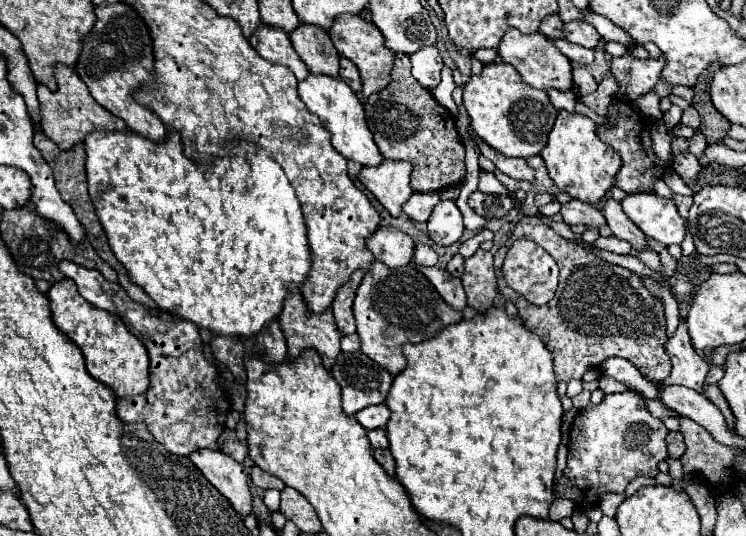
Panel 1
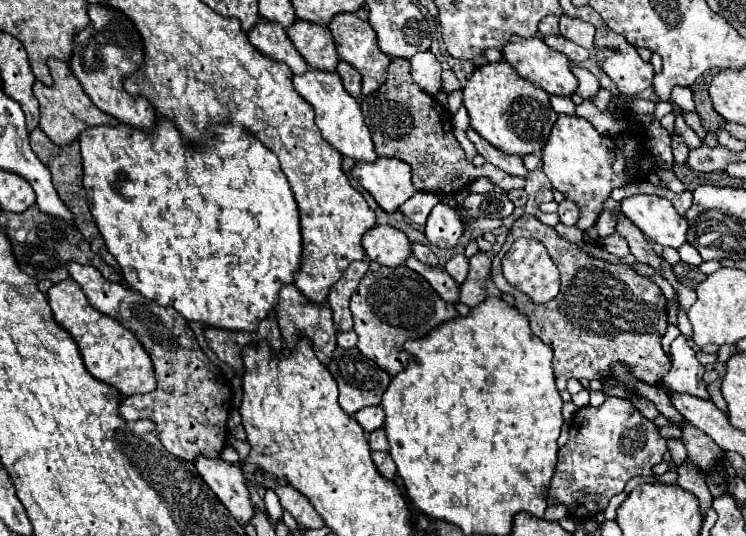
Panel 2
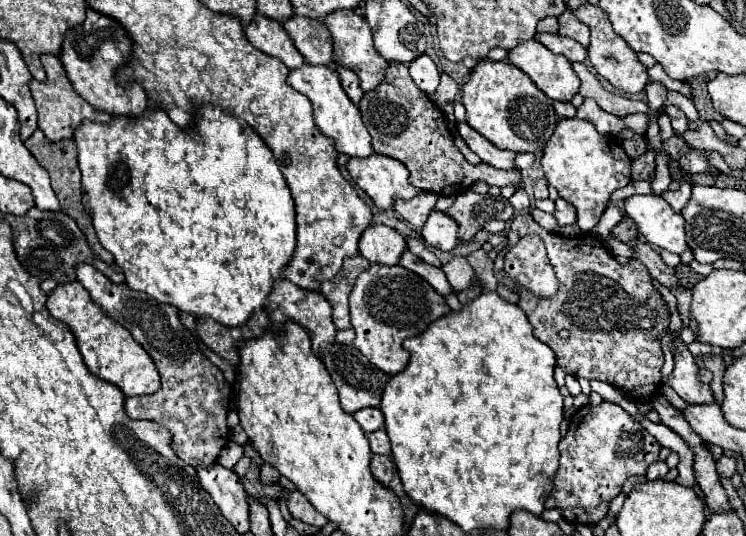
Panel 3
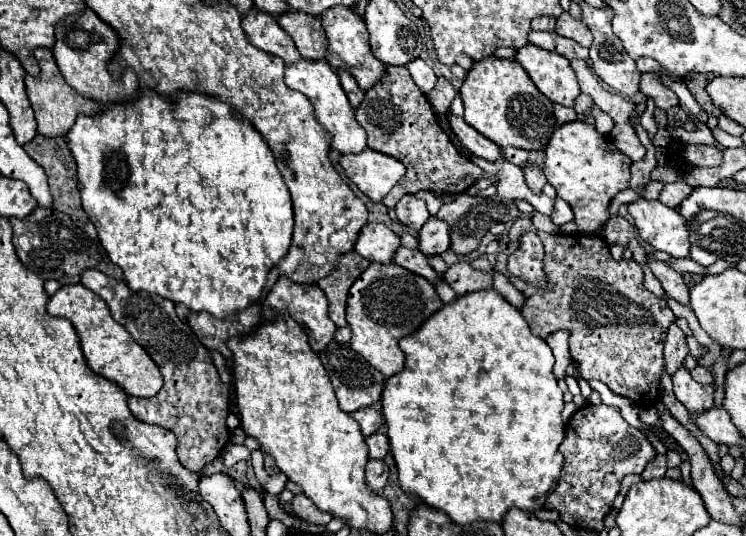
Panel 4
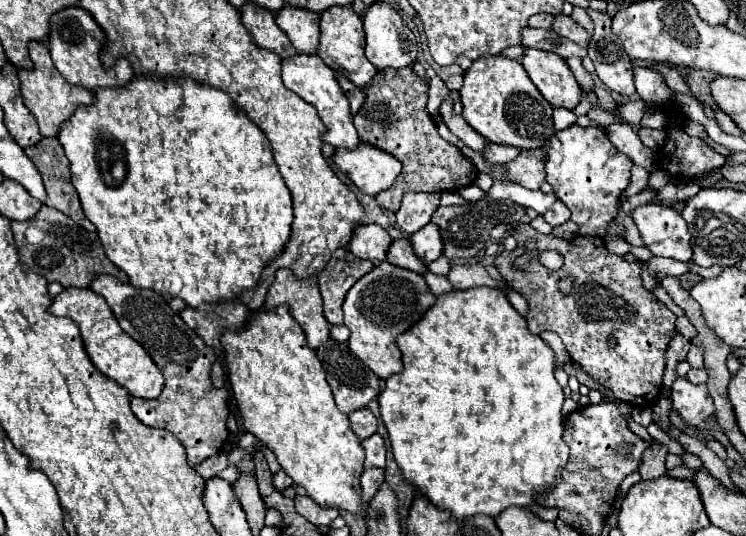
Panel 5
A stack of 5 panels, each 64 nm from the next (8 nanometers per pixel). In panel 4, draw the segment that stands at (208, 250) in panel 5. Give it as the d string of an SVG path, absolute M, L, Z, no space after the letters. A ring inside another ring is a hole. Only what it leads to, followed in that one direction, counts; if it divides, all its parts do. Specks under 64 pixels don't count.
M142 90L138 100L126 102L126 104L114 104L106 106L104 114L98 116L82 116L76 120L72 130L66 134L68 146L72 150L72 156L76 160L78 168L78 184L80 184L80 196L82 208L90 216L92 224L96 226L98 240L108 252L108 258L118 264L124 272L126 284L136 292L152 292L166 300L172 300L174 304L184 304L192 312L208 312L220 320L232 320L238 312L248 308L254 302L260 302L268 272L274 264L278 264L292 244L292 228L294 228L294 212L292 212L292 200L290 192L282 180L282 174L274 162L274 156L262 138L262 134L236 110L232 110L226 102L214 96L206 94L194 94L194 92L178 92L176 104L168 104L168 100L160 98L156 92Z

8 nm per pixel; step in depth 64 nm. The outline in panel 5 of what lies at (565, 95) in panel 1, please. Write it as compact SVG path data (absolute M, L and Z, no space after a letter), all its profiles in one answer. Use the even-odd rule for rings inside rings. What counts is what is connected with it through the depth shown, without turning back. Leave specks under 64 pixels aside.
M554 108L554 126L556 130L562 130L562 128L568 128L576 122L576 116L572 110L566 110L566 108Z

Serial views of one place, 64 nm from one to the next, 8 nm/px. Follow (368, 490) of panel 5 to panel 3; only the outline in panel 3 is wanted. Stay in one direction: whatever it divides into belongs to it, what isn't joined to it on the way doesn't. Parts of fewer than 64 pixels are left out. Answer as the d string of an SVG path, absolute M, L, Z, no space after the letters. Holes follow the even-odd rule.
M374 454L370 466L372 466L374 478L376 478L378 482L382 482L384 486L388 486L390 480L392 480L392 468L394 468L390 456L376 456L376 454Z

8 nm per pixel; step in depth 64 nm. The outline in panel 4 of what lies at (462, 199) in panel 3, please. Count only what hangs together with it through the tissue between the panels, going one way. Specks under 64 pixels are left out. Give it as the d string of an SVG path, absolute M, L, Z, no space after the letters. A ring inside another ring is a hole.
M460 194L456 196L450 204L444 204L438 214L440 220L446 220L452 228L452 250L456 254L468 254L474 248L478 248L480 240L488 232L488 228L494 222L504 222L512 224L514 218L518 216L518 208L514 206L512 200L504 200L500 196L470 196L470 194Z

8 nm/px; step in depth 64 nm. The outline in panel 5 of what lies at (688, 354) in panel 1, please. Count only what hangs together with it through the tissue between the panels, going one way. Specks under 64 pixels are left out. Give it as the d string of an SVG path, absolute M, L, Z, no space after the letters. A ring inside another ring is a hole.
M680 376L672 384L672 404L674 410L692 426L700 430L707 438L709 433L704 430L704 422L710 414L714 414L714 404L706 384L690 384L686 376Z

